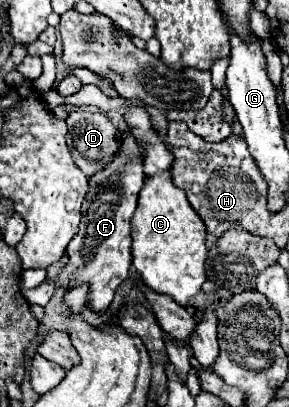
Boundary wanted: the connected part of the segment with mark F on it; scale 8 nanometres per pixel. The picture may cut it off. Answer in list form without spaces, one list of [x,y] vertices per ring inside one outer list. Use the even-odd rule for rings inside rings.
[[[124,134],[122,148],[108,164],[104,172],[98,172],[96,176],[90,178],[90,188],[86,194],[86,200],[82,204],[82,220],[80,220],[80,230],[74,236],[74,240],[66,248],[68,264],[62,268],[56,280],[44,280],[38,288],[24,290],[24,298],[30,304],[48,304],[52,294],[62,288],[70,290],[82,284],[88,284],[88,296],[86,304],[90,306],[92,312],[104,314],[108,306],[112,304],[112,298],[116,294],[116,288],[128,278],[128,270],[132,266],[132,238],[130,238],[130,220],[136,210],[138,202],[138,192],[144,184],[144,170],[140,164],[140,146],[136,140],[132,140],[128,134]]]

